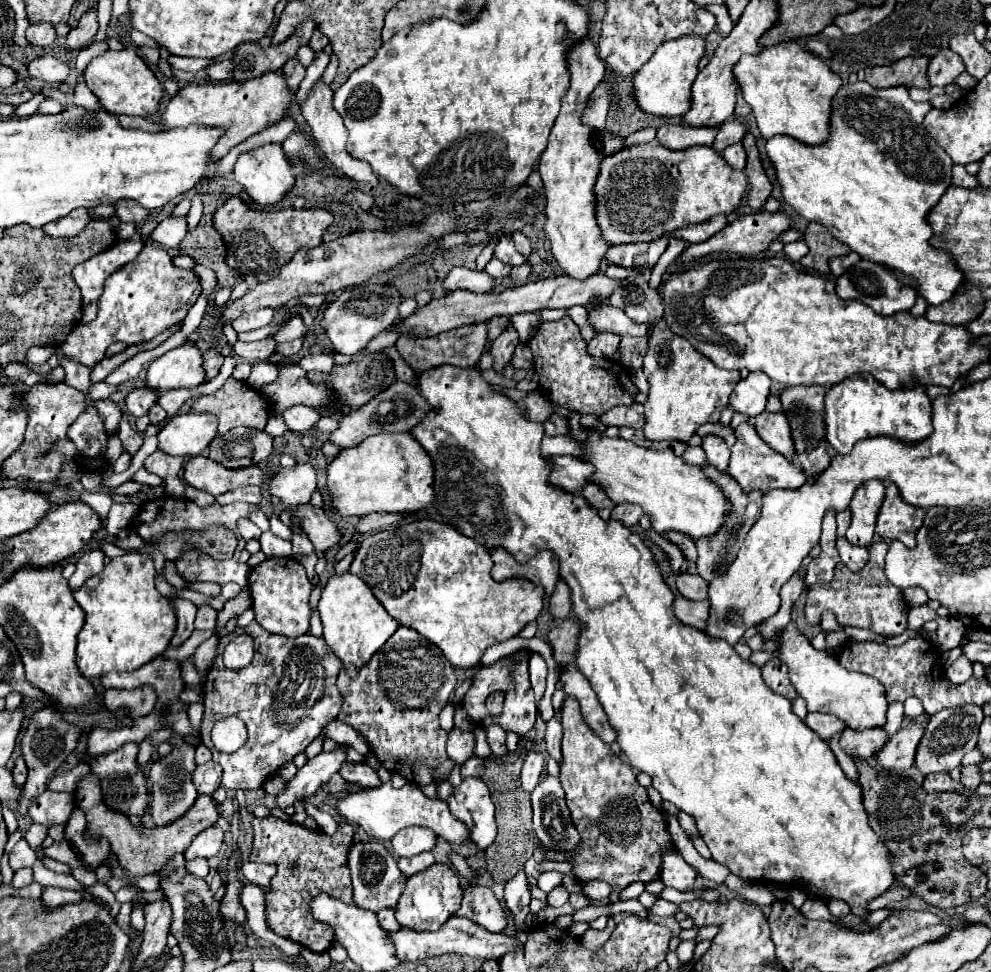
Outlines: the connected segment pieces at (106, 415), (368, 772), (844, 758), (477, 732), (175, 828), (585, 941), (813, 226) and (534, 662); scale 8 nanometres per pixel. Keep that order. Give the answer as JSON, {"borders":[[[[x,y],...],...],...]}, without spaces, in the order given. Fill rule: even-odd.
{"borders":[[[[110,399],[96,401],[94,405],[96,405],[96,411],[100,413],[100,417],[104,419],[106,433],[108,435],[118,433],[118,427],[120,427],[120,421],[122,421],[122,409],[114,401],[110,401]]],[[[346,761],[340,767],[338,773],[342,775],[342,779],[358,783],[362,787],[378,787],[380,785],[380,779],[378,779],[376,771],[366,763],[350,763],[350,761]]],[[[842,732],[837,733],[834,737],[829,739],[830,748],[832,749],[840,767],[842,767],[842,771],[848,775],[848,779],[854,781],[854,783],[858,783],[858,767],[856,767],[856,761],[854,761],[852,757],[848,757],[839,745],[841,734]]],[[[476,727],[474,731],[474,737],[476,737],[476,749],[474,749],[474,753],[478,755],[478,757],[488,757],[490,755],[490,749],[488,749],[488,741],[486,741],[486,733],[484,733],[484,727]]],[[[88,773],[78,781],[78,785],[74,789],[74,797],[76,797],[76,805],[86,815],[88,831],[102,833],[102,837],[106,837],[110,841],[112,853],[116,853],[120,865],[128,871],[130,877],[142,877],[142,875],[158,871],[174,853],[184,853],[184,849],[188,849],[188,845],[194,841],[196,835],[200,835],[204,829],[216,825],[216,821],[220,819],[220,805],[212,799],[212,795],[200,795],[196,799],[196,803],[190,807],[190,811],[186,815],[182,815],[180,819],[172,821],[170,825],[140,829],[140,827],[132,825],[124,813],[116,813],[116,811],[108,809],[108,805],[104,805],[100,779],[94,773]]],[[[609,918],[607,926],[603,930],[599,931],[589,928],[581,936],[580,941],[586,948],[589,948],[591,951],[596,952],[606,943],[606,941],[608,941],[615,927],[616,924],[614,922],[614,919]]],[[[808,223],[804,231],[804,243],[810,247],[810,253],[804,255],[798,263],[804,269],[822,275],[828,273],[828,259],[850,253],[850,249],[844,243],[836,241],[836,237],[832,237],[828,229],[824,229],[824,225],[820,223]]],[[[532,653],[528,660],[530,683],[536,693],[536,703],[538,703],[542,699],[542,693],[546,687],[546,663],[544,663],[542,655],[538,655],[538,653]]]]}

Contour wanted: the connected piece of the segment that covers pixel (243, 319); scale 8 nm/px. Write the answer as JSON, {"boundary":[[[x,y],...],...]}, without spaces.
{"boundary":[[[264,307],[264,309],[258,309],[258,311],[252,311],[252,313],[244,313],[240,315],[232,327],[236,329],[236,333],[248,333],[248,331],[256,331],[268,323],[272,323],[272,317],[274,317],[274,309],[270,307]]]}

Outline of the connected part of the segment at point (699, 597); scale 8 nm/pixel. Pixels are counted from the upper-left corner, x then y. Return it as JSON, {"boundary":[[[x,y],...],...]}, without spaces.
{"boundary":[[[680,573],[676,587],[680,595],[692,601],[704,601],[708,597],[708,583],[698,573]]]}

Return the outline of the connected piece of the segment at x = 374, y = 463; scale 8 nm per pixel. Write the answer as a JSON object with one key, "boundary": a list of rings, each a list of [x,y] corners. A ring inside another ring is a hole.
{"boundary":[[[380,433],[368,437],[358,447],[342,449],[336,459],[328,465],[328,493],[330,493],[330,511],[342,517],[362,517],[368,513],[416,513],[432,503],[434,473],[432,461],[420,443],[410,433]]]}

